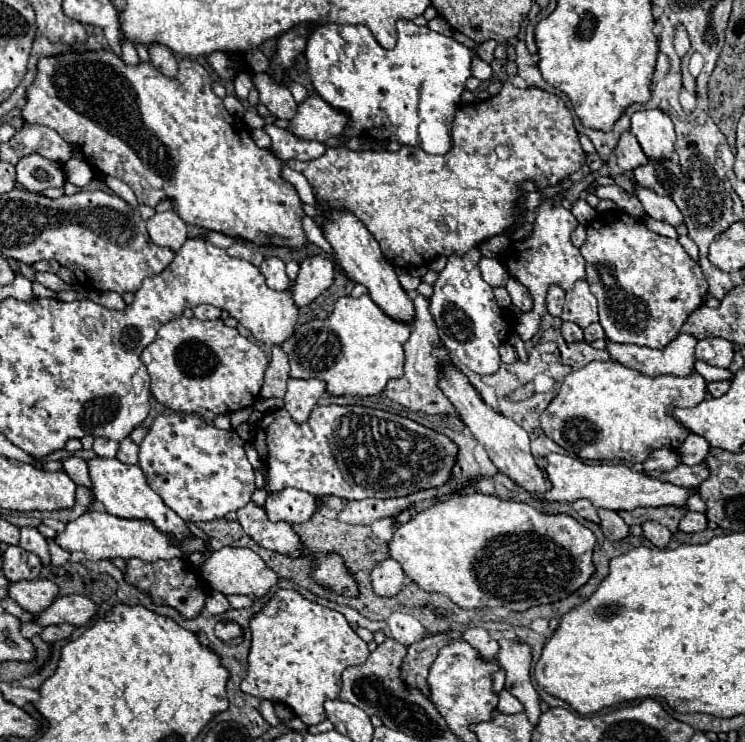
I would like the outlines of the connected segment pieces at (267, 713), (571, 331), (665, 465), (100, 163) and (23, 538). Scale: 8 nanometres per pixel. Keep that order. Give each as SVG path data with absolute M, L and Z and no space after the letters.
M260 702L260 714L264 716L264 720L266 720L270 726L278 726L278 724L280 724L280 720L278 720L276 714L274 714L272 702Z
M564 322L560 330L562 330L562 336L564 336L566 342L582 342L582 340L584 340L582 328L576 326L574 322Z
M658 448L654 450L648 460L642 462L644 472L648 474L658 474L658 472L668 472L672 468L676 468L680 464L680 458L676 458L674 450L666 450L666 448Z
M102 50L102 52L84 52L84 54L60 54L60 56L50 56L50 58L40 58L38 62L38 74L34 78L34 82L28 86L26 92L26 106L22 108L22 116L26 120L26 124L42 124L48 126L52 130L56 130L66 142L78 144L78 148L82 150L82 156L86 158L86 162L100 174L106 176L116 176L122 182L126 182L134 194L138 196L140 204L146 206L156 206L162 200L170 200L174 204L174 212L186 222L186 224L194 224L212 232L222 232L226 236L238 236L246 242L252 242L254 246L276 246L276 248L290 248L290 250L302 250L308 244L306 232L302 228L302 218L304 208L302 208L302 200L296 192L296 188L286 182L282 178L282 166L284 162L280 158L276 158L268 148L258 148L254 144L254 140L248 134L248 128L244 126L242 120L238 120L236 116L232 116L224 104L222 98L218 98L212 90L212 78L208 74L208 70L204 66L200 66L196 60L190 58L182 58L180 60L180 70L176 78L166 78L164 74L160 74L152 64L140 62L138 66L128 66L124 64L114 52L110 50Z
M22 528L20 530L20 548L24 548L26 552L32 552L36 556L40 556L40 560L42 560L44 566L50 564L48 542L46 542L46 538L36 528Z

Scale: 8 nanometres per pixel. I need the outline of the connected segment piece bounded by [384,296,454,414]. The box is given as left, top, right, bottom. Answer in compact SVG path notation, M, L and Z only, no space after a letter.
M416 296L414 298L414 308L416 308L416 320L412 322L412 332L408 342L404 344L404 376L398 380L390 380L386 384L386 396L394 402L400 404L404 408L410 408L414 412L424 412L424 414L452 414L454 406L450 404L450 400L442 394L442 390L438 388L438 364L450 360L448 352L444 350L444 346L438 340L436 334L436 324L432 322L432 314L428 314L428 298L424 296Z

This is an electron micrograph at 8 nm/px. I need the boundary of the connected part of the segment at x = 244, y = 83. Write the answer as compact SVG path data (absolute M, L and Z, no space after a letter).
M240 72L234 80L234 88L236 88L236 96L238 98L246 98L250 88L252 88L252 80L250 80L250 74L248 72Z

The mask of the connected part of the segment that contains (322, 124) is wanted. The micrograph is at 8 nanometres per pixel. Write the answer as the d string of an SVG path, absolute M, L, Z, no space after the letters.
M312 96L298 104L298 112L292 120L288 120L288 130L302 140L318 140L326 142L344 130L348 124L348 116L332 110L320 96Z

